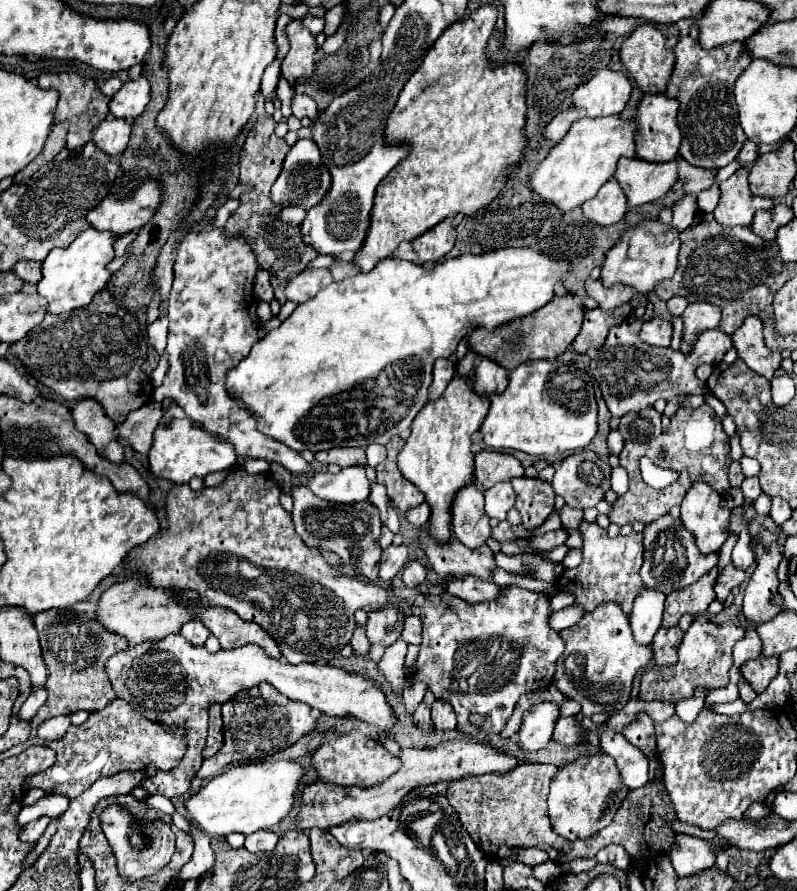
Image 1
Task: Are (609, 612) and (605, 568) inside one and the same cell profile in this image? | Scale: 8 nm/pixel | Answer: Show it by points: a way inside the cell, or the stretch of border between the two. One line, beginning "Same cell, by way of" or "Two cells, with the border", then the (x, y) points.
Two cells, with the border (585, 612), (593, 611), (594, 609), (596, 609), (598, 605), (614, 602), (620, 605), (622, 611), (627, 616), (629, 616)

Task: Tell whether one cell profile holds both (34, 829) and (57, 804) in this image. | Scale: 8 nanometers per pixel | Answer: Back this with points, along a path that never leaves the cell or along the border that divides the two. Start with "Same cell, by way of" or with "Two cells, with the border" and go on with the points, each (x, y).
Two cells, with the border (21, 828), (24, 825), (30, 823), (30, 821), (39, 819), (40, 817), (48, 816), (51, 817), (51, 819)

